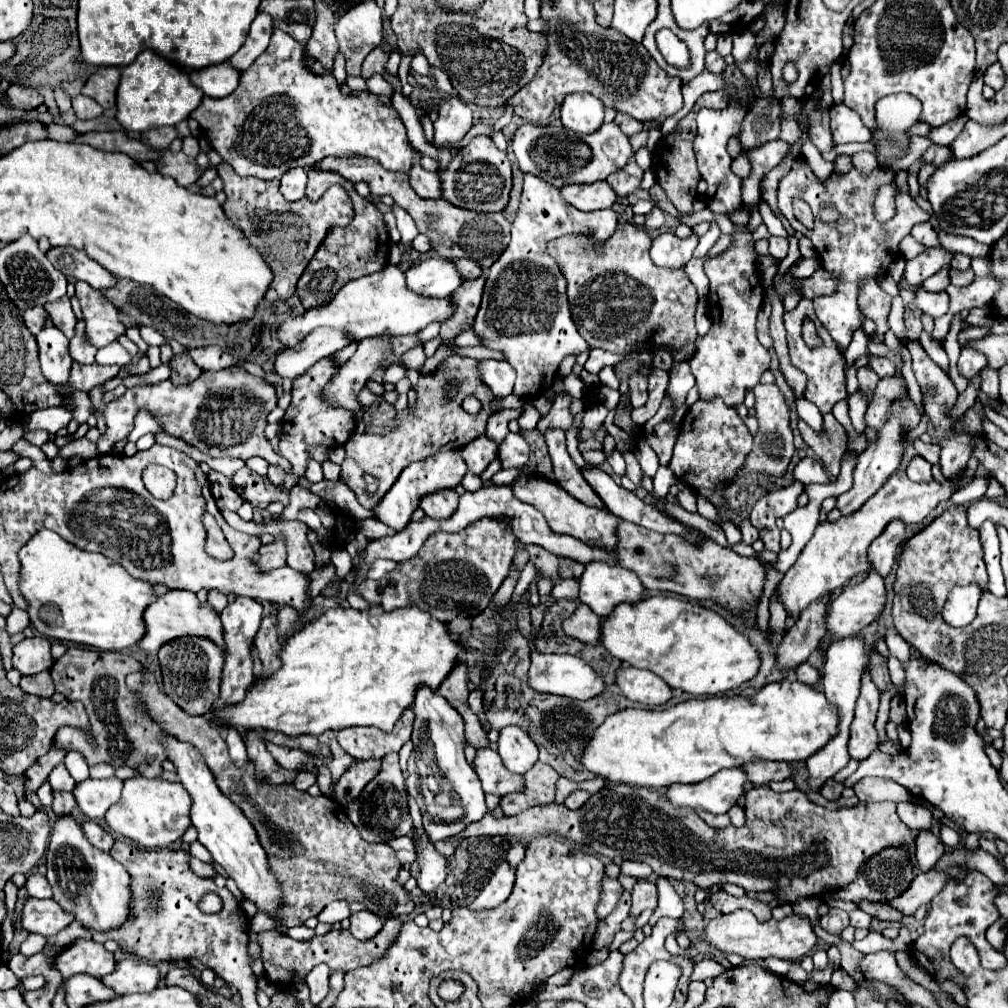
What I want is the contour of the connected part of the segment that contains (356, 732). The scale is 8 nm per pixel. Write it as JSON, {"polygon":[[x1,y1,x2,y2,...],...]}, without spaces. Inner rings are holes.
{"polygon":[[406,709,396,721,392,733,382,733,374,727,346,727,336,733,340,747,354,759,382,759,388,753,398,753,400,747,410,739,414,723,414,711]]}

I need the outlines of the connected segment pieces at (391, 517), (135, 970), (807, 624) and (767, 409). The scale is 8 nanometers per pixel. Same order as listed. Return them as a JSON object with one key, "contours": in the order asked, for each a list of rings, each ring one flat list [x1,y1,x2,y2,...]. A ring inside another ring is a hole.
{"contours":[[[456,449,438,451,438,453,434,453,434,455,430,455,430,457,422,459,422,461,416,461,416,463,408,465,402,471,400,479,386,493,386,497,380,501,378,509,374,509,374,513,388,527,400,531,410,523,410,515,418,509,420,499,424,495,430,495,430,493,436,493,436,491,442,491,442,489,454,489,454,487,458,487,462,483,464,475,466,475,466,463,464,463,460,451,456,451]],[[130,957,130,959,120,961,118,969,114,973,102,977,102,981,120,995,148,993,158,987,160,971,152,963]],[[824,595,812,605,808,605,798,621,788,629,784,635,780,647,776,649,778,653,778,665,782,669,796,667,804,663,810,653,818,647,820,639,826,635,826,605,830,597]],[[772,383,772,385,756,385,754,387,754,395,756,395,756,419,758,419,758,433,754,435,754,445,752,451,746,455,744,465,740,467,744,473,756,473,756,475,774,475,774,477,782,477,788,471,788,465,794,457,794,441,792,441,792,429,790,429,790,413,788,407,784,403,784,395,780,393,780,389]]]}

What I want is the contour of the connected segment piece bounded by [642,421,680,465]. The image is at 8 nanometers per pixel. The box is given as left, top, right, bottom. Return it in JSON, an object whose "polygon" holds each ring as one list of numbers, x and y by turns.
{"polygon":[[664,421,664,423,658,423,652,431,652,435,642,435,646,445,650,445,654,449,654,453,658,455,658,461,660,465,668,465,670,457,672,457,672,449,674,449,674,443,678,439,678,427]]}

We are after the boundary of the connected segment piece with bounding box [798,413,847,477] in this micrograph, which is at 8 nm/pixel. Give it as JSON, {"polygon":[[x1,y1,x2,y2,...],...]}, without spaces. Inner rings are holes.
{"polygon":[[827,413,823,415,823,430,820,433,812,431,802,419,798,421,798,429,800,429,804,443,816,453,816,457,822,461,828,475,838,477,840,461,847,448,844,427,832,413]]}

